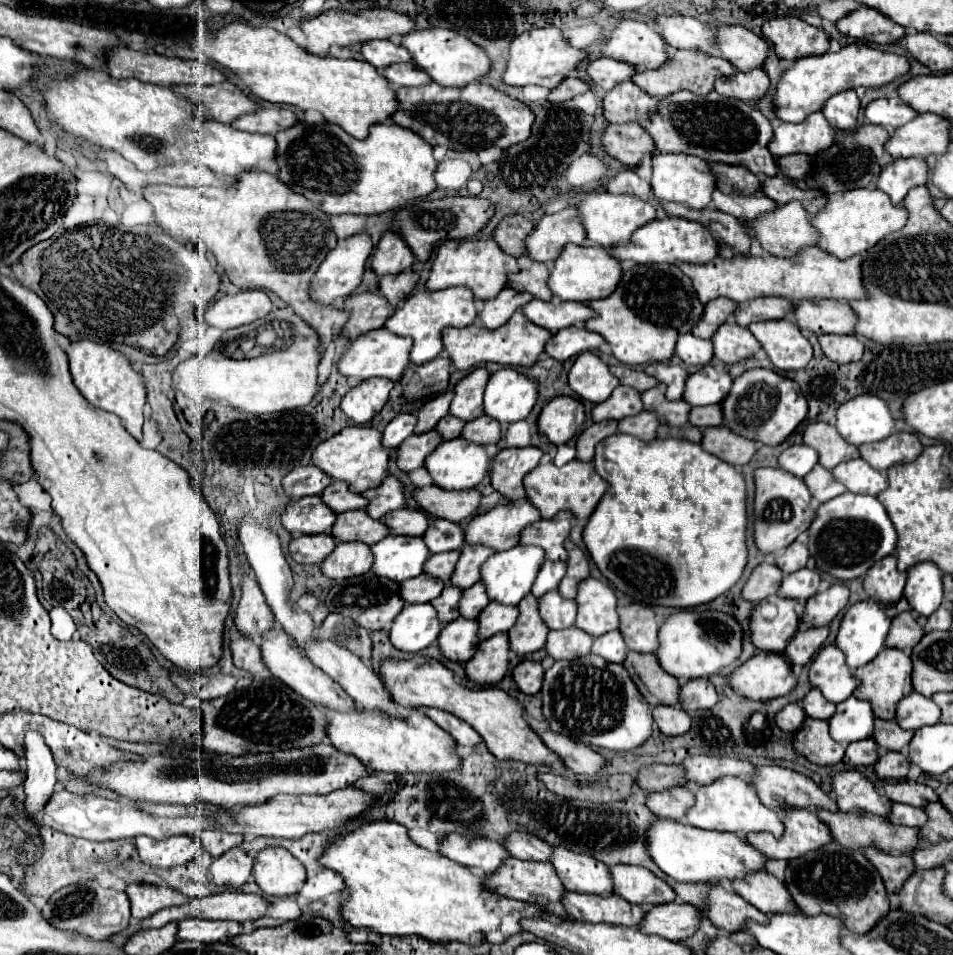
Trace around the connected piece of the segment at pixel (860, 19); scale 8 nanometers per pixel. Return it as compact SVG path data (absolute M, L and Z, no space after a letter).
M866 6L838 20L836 26L846 36L874 44L886 44L886 42L892 44L906 34L906 30L900 24L894 24L888 16L882 16L882 12Z

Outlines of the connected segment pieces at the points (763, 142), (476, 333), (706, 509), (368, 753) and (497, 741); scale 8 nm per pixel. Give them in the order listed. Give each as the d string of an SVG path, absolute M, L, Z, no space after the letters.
M682 90L662 98L658 112L652 118L642 120L640 126L654 138L660 152L684 152L700 156L708 162L742 164L756 176L778 174L778 164L774 164L776 156L768 150L774 136L772 126L760 110L744 104L742 100L726 98L718 92L698 96Z
M522 310L514 312L514 316L500 328L488 330L478 324L464 326L464 328L444 328L442 338L444 338L444 352L452 360L452 364L458 370L470 370L486 362L496 362L502 366L534 366L540 360L540 354L544 352L544 344L552 338L554 334L546 328L540 328L526 320Z
M614 434L602 440L598 448L594 450L594 468L596 472L608 482L608 490L604 492L602 500L598 502L596 510L588 518L588 524L582 532L582 540L598 566L598 570L624 594L632 596L636 602L646 604L646 606L672 606L672 608L694 608L700 604L706 604L720 594L728 592L742 576L744 566L746 566L746 486L742 474L732 466L726 464L724 460L718 460L716 456L710 456L710 452L702 450L700 444L688 442L688 440L678 440L678 438L656 438L650 442L642 442L634 436L628 434Z
M322 708L328 716L328 738L344 752L356 756L366 768L374 772L394 774L418 774L418 772L452 772L462 766L462 758L456 754L456 742L448 732L438 728L428 716L412 710L404 720L388 718L382 712L332 712Z
M416 656L412 660L386 658L382 660L380 668L382 668L380 676L384 678L386 688L398 706L404 706L406 710L432 706L432 708L454 714L456 718L468 722L482 736L484 744L498 760L518 760L532 766L534 764L552 766L554 762L562 764L558 754L554 754L542 742L542 738L530 728L528 720L524 718L524 706L502 688L498 686L468 688L460 684L444 664L426 656Z

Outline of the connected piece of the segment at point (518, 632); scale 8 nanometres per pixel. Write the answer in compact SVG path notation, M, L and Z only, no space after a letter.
M526 594L526 598L518 604L518 610L520 610L518 620L514 628L510 628L508 638L510 650L516 652L518 656L524 656L544 648L548 626L542 622L538 614L538 600L532 594Z

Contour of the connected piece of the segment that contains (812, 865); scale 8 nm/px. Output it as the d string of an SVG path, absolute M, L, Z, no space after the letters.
M830 842L816 852L790 860L790 866L786 868L786 888L804 914L830 914L842 918L846 928L856 934L870 932L870 928L890 912L888 892L878 870L860 850L844 848L838 842Z

